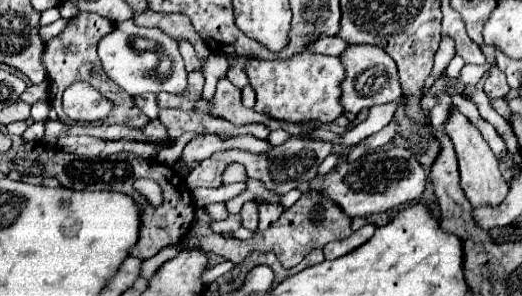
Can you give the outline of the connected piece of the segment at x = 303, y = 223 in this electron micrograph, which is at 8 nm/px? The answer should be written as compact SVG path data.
M308 191L304 193L290 209L286 209L280 219L270 225L266 231L256 231L250 239L246 241L238 241L232 237L222 237L210 231L208 227L208 215L198 209L196 211L196 221L194 221L194 231L198 235L202 235L204 241L204 251L212 251L214 255L220 255L232 263L240 263L250 251L262 251L262 253L274 253L282 267L290 269L296 267L312 249L322 249L326 243L330 241L340 241L352 235L350 229L350 219L346 219L346 215L342 215L342 211L338 211L338 207L334 207L332 203L326 203L326 199L322 199L322 195L318 195L318 191Z

